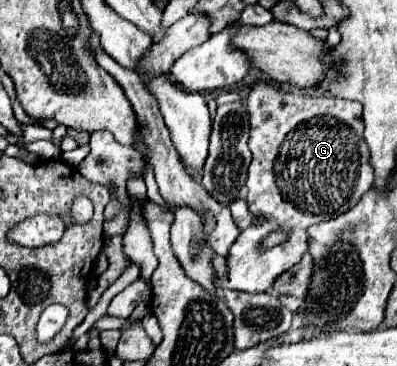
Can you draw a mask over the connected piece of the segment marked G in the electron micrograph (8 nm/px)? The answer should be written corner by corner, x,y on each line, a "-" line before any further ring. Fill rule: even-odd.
258,82
258,84
252,88
250,96
244,100
244,104
246,104
246,110
248,110
248,114
250,114
250,140
248,140
248,146
250,146
250,152
252,152
252,164
250,164
250,168
248,168
248,180
246,180
248,190
250,190
250,192
248,192
248,204
250,204
250,210
252,210
254,214
264,216
264,222
260,222
258,226
246,228
246,230
238,236
238,240
232,244
232,248
228,250
228,256
226,256
226,270
228,270
228,272
226,272
224,278
220,278
220,276
214,274
214,286
216,286
216,288
240,290
240,292
248,292
248,294
260,294
260,292
266,292
282,272
290,270
290,268
298,262
298,258
302,258
302,254
306,252
306,230
308,230
308,226
318,224
318,222
324,222
324,220
330,220
330,218
334,218
334,216
338,216
338,214
350,210
350,208
362,198
362,194
372,188
374,170
370,170
370,162
368,162
370,154
368,154
366,140
362,138
362,106
360,106
358,102
340,100
340,98
304,98
304,96
300,96
300,94
286,94
282,88
272,88
272,86
264,84
264,82
-
276,230
282,232
282,234
286,236
286,240
280,242
280,244
276,244
276,246
272,246
272,248
264,248
264,246
262,246
262,240
264,240
270,232
276,232

